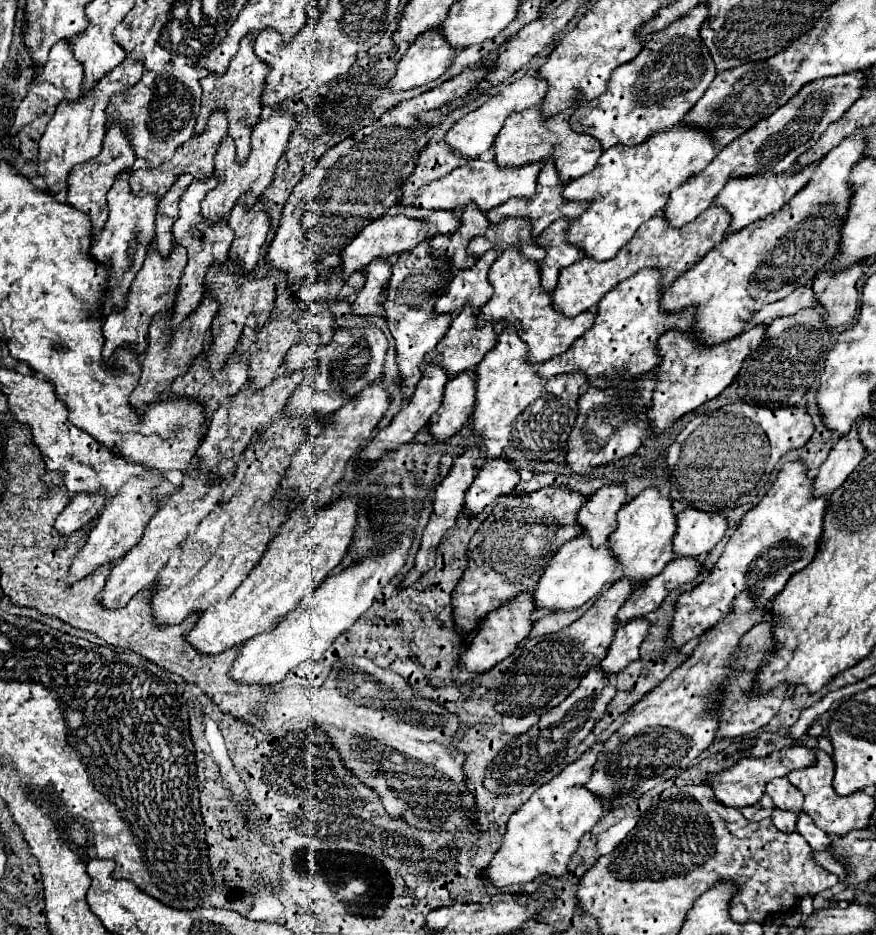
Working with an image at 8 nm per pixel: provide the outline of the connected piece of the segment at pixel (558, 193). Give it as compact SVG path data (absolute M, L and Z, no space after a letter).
M546 160L542 162L542 168L540 168L540 174L538 174L538 186L536 186L536 194L532 198L522 198L522 200L508 200L506 204L502 204L500 208L492 208L486 212L488 216L488 222L490 224L498 224L500 220L506 220L506 218L526 218L532 226L532 238L540 236L540 232L544 232L544 228L548 228L554 220L560 220L560 218L566 218L566 220L576 220L590 204L586 202L568 202L562 198L562 190L564 186L560 184L558 180L558 172L552 164L552 160Z

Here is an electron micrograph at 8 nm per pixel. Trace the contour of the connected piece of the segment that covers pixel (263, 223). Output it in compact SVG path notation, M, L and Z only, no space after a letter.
M246 196L240 198L240 202L234 206L234 210L228 216L228 226L234 232L230 256L244 268L244 272L250 272L260 258L262 244L266 242L270 218L264 212L260 200L250 210L246 210L244 198Z

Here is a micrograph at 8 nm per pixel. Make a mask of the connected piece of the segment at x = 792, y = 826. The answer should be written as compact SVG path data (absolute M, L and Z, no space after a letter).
M776 808L774 814L772 814L774 826L778 830L782 830L782 832L794 832L796 830L796 820L798 820L798 816L792 814L792 812L786 812L786 810L778 810Z

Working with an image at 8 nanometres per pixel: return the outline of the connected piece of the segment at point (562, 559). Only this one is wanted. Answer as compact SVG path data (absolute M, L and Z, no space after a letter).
M580 534L578 538L566 542L550 560L548 568L542 572L538 584L530 592L536 610L548 612L570 612L584 606L588 600L596 598L600 592L610 588L620 578L620 568L616 558L608 552L608 548L594 550L590 546L590 538Z

